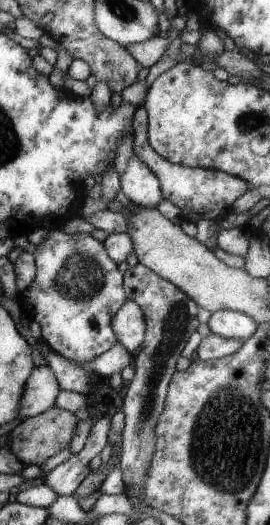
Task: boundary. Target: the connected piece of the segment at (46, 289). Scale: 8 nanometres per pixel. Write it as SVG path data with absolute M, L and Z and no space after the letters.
M60 226L36 246L33 255L36 278L17 298L22 314L40 324L41 336L54 352L76 363L94 362L100 354L106 353L116 344L118 338L113 326L114 318L128 301L119 264L108 256L105 246L96 238L82 233L66 234Z

